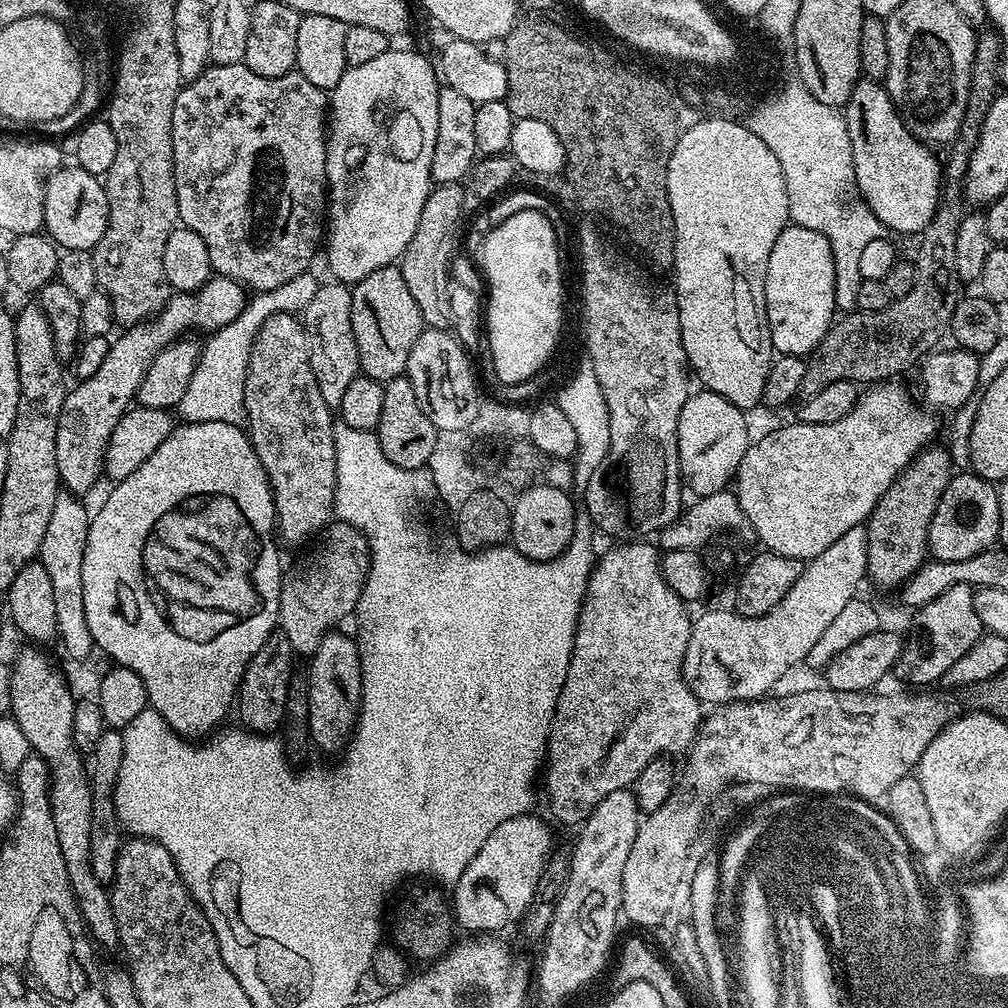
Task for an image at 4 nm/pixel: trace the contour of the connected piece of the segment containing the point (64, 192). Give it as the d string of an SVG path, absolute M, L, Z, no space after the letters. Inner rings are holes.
M61 166L44 182L44 227L48 239L54 241L61 249L86 251L96 247L96 243L106 234L108 221L108 199L101 177L92 176L79 166Z

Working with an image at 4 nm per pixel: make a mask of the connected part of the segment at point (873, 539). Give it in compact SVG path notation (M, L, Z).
M929 446L900 471L900 476L878 498L871 516L866 521L868 529L868 575L880 588L899 589L926 562L928 556L928 531L930 518L938 506L938 498L952 481L954 467L947 447Z

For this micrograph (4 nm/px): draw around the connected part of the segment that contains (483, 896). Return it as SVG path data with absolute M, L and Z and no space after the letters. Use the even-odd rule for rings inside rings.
M532 815L515 816L496 827L453 885L453 917L459 929L470 934L496 934L523 919L554 848L547 824Z

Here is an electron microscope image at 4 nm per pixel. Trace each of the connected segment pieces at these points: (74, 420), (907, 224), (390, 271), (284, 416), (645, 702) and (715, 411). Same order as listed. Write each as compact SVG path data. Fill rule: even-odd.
M213 275L212 279L207 280L206 283L201 286L201 288L196 289L194 292L178 292L169 295L168 300L164 304L164 308L158 315L152 317L150 320L143 320L141 324L133 324L131 326L125 327L123 331L121 331L124 333L122 333L117 340L113 339L111 343L109 343L108 349L106 350L106 359L102 362L101 368L99 368L94 374L90 374L90 378L73 383L73 388L71 385L71 387L65 391L64 401L62 402L62 414L58 414L58 442L56 443L58 474L60 475L61 485L63 485L68 492L73 494L83 494L82 492L88 492L92 487L95 486L96 479L101 479L104 470L104 451L108 448L108 442L114 434L114 426L118 426L118 422L122 417L124 417L125 412L127 412L129 408L133 407L134 401L136 399L136 392L142 386L142 378L146 378L146 370L150 370L150 362L154 362L156 355L159 354L159 352L162 351L166 346L173 344L175 340L187 337L189 334L196 334L192 332L206 332L205 334L213 334L218 329L234 321L234 318L237 318L238 314L242 313L245 303L246 289L243 284L234 282L225 276Z
M861 78L854 86L842 115L850 134L852 151L852 175L855 191L860 191L859 199L884 223L885 229L892 232L913 232L919 234L934 218L936 207L940 205L942 191L942 160L935 156L933 149L910 134L904 120L890 98L883 83Z
M389 266L374 270L374 274L366 274L366 278L351 285L351 289L350 318L361 373L381 382L405 375L410 350L414 350L414 342L418 342L426 327L422 310L418 310L410 289L406 287L406 278L402 278L399 267Z
M291 312L273 313L254 338L245 378L245 414L248 439L272 487L279 535L288 544L311 541L334 516L336 429L333 409L318 390L304 325Z
M624 542L628 544L620 544L617 548L612 548L608 553L601 555L597 559L590 578L588 579L588 592L584 596L584 605L580 607L580 617L576 623L576 637L574 638L574 646L572 647L572 657L570 658L570 666L568 667L568 673L566 674L566 682L562 686L562 694L558 698L558 706L556 707L556 713L552 719L552 729L548 735L548 747L546 749L546 768L548 764L548 800L552 803L552 812L561 820L564 824L576 824L575 826L583 825L584 821L588 819L588 816L594 810L594 806L598 806L598 802L602 802L602 798L606 798L606 794L614 794L614 790L622 790L623 788L635 785L638 774L642 774L642 770L646 770L646 766L652 760L659 760L665 754L672 754L668 752L680 752L680 754L687 753L688 749L692 747L693 742L699 733L702 723L702 705L700 700L690 690L690 686L684 681L684 659L686 658L686 646L690 642L690 634L692 633L692 621L693 617L688 616L689 605L685 601L678 598L678 594L674 594L674 590L670 590L670 586L666 582L666 578L662 574L660 569L661 553L655 543L649 542L649 544L636 544L640 542Z
M699 391L689 395L682 406L682 414L678 414L678 454L680 475L687 491L702 497L727 489L733 483L750 437L745 409L734 406L734 402L722 398L722 394Z

